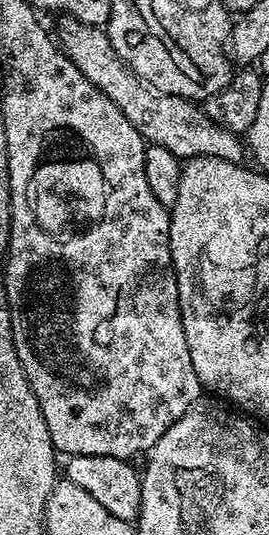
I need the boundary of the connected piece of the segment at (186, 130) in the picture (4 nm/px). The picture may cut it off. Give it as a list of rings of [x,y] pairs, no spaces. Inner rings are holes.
[[[70,16],[64,18],[59,26],[59,34],[57,33],[57,42],[63,53],[70,62],[77,64],[89,84],[101,88],[101,92],[105,92],[105,96],[109,96],[109,100],[113,100],[113,104],[121,108],[125,120],[129,120],[129,124],[137,128],[144,142],[169,148],[169,152],[173,152],[180,160],[213,156],[240,163],[244,159],[242,156],[245,156],[245,146],[240,137],[213,123],[192,99],[160,94],[142,82],[123,63],[121,56],[113,52],[113,44],[107,38],[106,29],[90,26]]]

